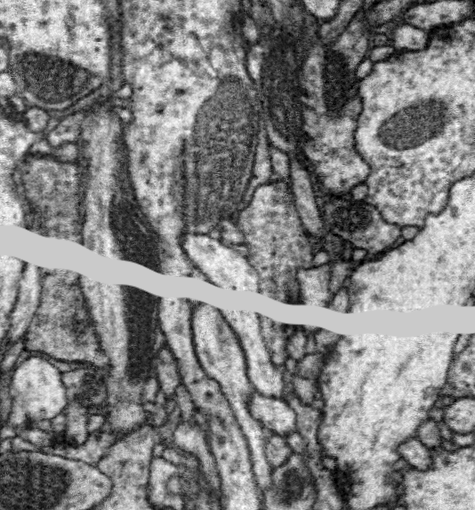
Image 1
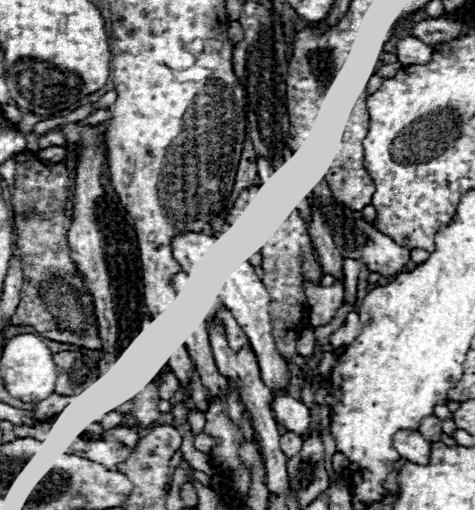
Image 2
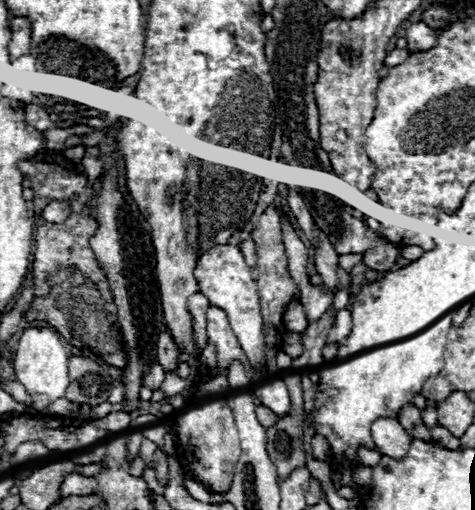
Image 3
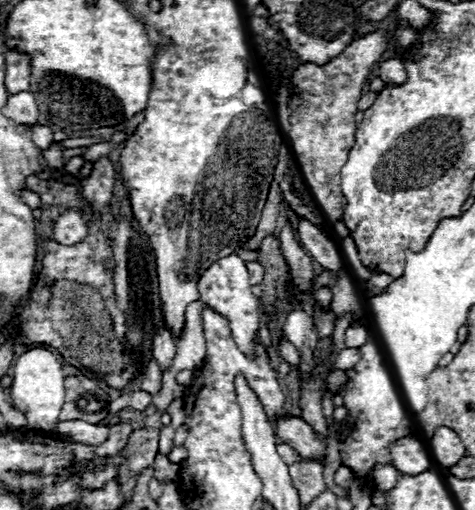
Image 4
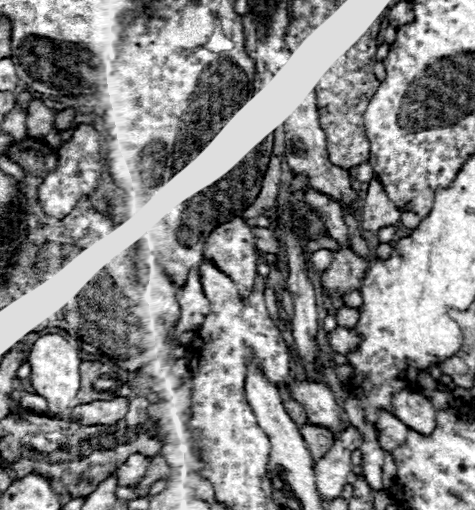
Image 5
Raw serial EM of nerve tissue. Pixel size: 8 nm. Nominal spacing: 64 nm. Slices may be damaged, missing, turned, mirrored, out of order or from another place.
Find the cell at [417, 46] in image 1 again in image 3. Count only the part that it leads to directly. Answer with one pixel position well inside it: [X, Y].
[421, 37]

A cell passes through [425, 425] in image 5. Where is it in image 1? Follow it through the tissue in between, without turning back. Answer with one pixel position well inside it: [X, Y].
[415, 454]

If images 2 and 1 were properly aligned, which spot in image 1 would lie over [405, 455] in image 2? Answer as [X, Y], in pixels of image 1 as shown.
[401, 454]

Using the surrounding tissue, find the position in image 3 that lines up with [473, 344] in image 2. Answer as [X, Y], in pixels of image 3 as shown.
[452, 326]

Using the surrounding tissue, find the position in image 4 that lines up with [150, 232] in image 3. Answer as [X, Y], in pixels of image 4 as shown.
[156, 248]

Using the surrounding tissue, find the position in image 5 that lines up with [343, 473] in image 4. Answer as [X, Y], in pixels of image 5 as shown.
[352, 434]

